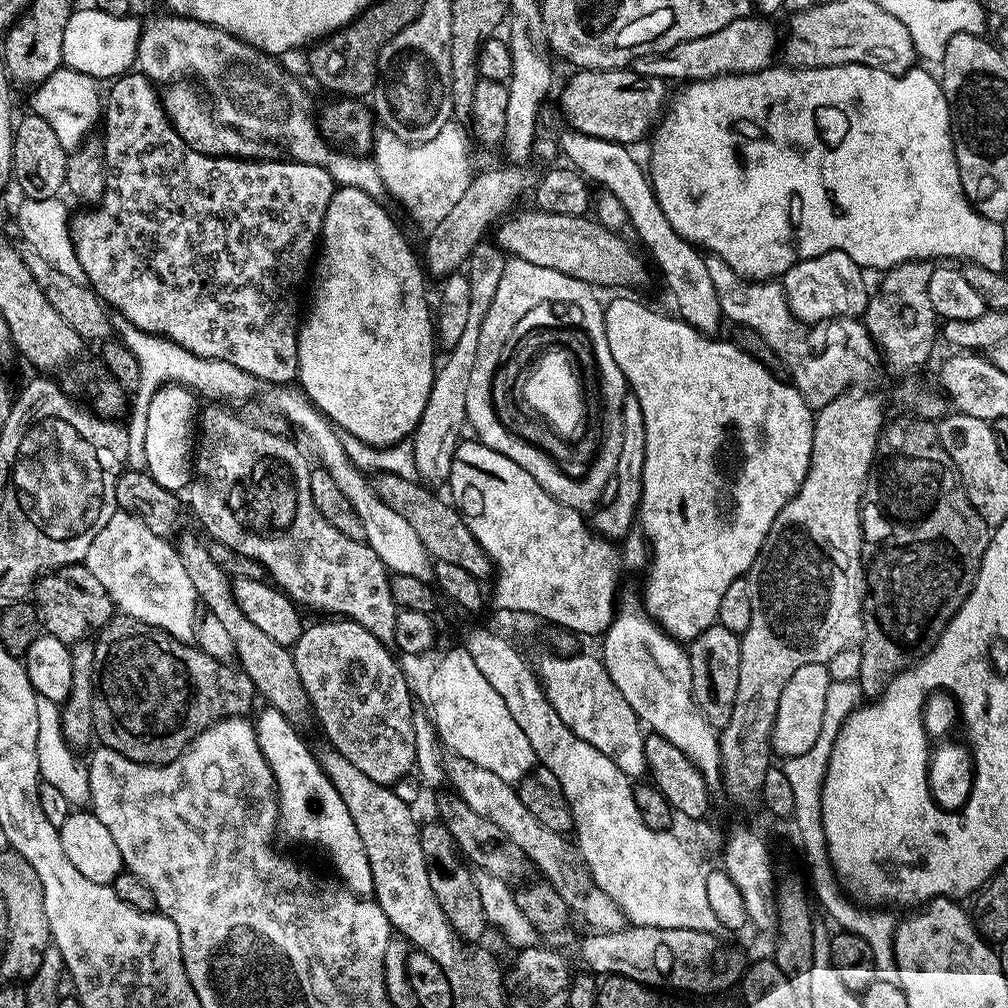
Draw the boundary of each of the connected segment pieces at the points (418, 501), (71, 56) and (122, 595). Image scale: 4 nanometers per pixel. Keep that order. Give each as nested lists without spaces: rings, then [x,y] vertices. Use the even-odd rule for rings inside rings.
[[[381,472],[374,480],[378,498],[390,506],[390,510],[406,518],[410,526],[422,538],[422,546],[426,546],[433,561],[451,562],[454,566],[462,566],[469,574],[474,574],[478,581],[487,581],[493,575],[492,559],[482,550],[478,538],[470,534],[470,526],[466,526],[463,516],[447,499],[439,500],[429,487],[408,476],[399,476],[393,472]],[[377,478],[377,479],[376,479]],[[413,480],[413,481],[412,481]],[[416,483],[416,484],[415,484]]]
[[[91,6],[77,7],[70,14],[70,22],[66,22],[66,34],[62,38],[63,67],[78,70],[97,82],[108,82],[123,76],[133,67],[136,44],[140,41],[141,21],[132,19],[102,14],[102,10]]]
[[[118,510],[102,526],[98,538],[90,542],[83,564],[102,582],[113,605],[123,615],[161,628],[175,640],[192,642],[198,635],[198,597],[179,552],[168,543],[165,537],[154,534],[146,522]]]

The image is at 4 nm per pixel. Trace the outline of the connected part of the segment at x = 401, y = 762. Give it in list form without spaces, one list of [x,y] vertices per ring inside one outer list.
[[[324,618],[321,624],[309,623],[298,642],[292,645],[294,666],[298,666],[298,678],[306,686],[308,703],[314,716],[320,719],[320,728],[329,745],[342,758],[358,766],[362,774],[374,778],[374,782],[394,786],[415,769],[414,718],[412,692],[400,664],[391,656],[389,645],[382,643],[370,630],[347,618]]]

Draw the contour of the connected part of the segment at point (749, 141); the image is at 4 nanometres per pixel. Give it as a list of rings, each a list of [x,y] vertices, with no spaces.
[[[850,64],[850,65],[834,65],[832,68],[797,68],[791,66],[769,66],[763,68],[760,72],[731,72],[729,76],[715,76],[709,80],[694,80],[683,85],[684,88],[680,93],[673,95],[669,99],[654,131],[651,133],[652,153],[646,160],[646,171],[651,179],[654,194],[657,196],[659,206],[666,214],[667,221],[670,222],[674,230],[686,239],[696,248],[703,250],[705,253],[722,258],[722,262],[726,262],[730,266],[730,270],[734,270],[739,276],[744,276],[747,280],[771,280],[773,278],[783,277],[798,262],[809,260],[815,256],[821,256],[827,252],[845,252],[850,254],[850,258],[854,258],[854,262],[859,264],[861,268],[876,267],[883,270],[896,268],[900,264],[905,264],[908,260],[927,260],[929,262],[940,262],[943,256],[949,256],[952,262],[967,262],[969,264],[977,264],[978,266],[986,266],[986,270],[994,270],[995,272],[1004,272],[1004,227],[1003,223],[991,220],[990,218],[982,218],[982,214],[978,214],[972,209],[972,204],[966,198],[966,194],[962,190],[962,178],[958,174],[958,162],[954,154],[954,142],[952,141],[952,112],[948,108],[948,103],[944,97],[944,89],[940,87],[939,79],[935,75],[932,76],[928,72],[923,72],[920,66],[913,67],[912,71],[904,73],[902,76],[895,76],[888,73],[886,69],[871,68],[866,65]]]

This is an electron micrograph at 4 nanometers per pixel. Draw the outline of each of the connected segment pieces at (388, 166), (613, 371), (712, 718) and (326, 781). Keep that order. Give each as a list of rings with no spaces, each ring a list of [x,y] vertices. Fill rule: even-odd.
[[[454,118],[448,120],[433,138],[420,144],[408,144],[385,128],[377,127],[373,131],[372,161],[376,165],[379,177],[383,180],[385,191],[390,196],[392,194],[402,204],[417,226],[423,229],[423,233],[432,232],[434,227],[447,217],[448,211],[451,211],[455,203],[462,198],[475,176],[476,172],[474,167],[472,168],[466,138],[468,139],[468,132],[465,125]]]
[[[606,326],[592,328],[592,334],[588,337],[591,355],[594,357],[595,367],[600,372],[600,392],[604,395],[604,410],[602,409],[602,435],[600,447],[596,449],[596,457],[588,468],[588,473],[582,477],[570,477],[561,473],[549,456],[541,455],[536,460],[536,465],[527,468],[526,474],[534,478],[542,489],[546,490],[555,500],[562,502],[571,508],[588,510],[595,507],[604,490],[615,481],[618,470],[618,457],[622,450],[622,410],[624,399],[630,395],[630,389],[622,370],[618,370],[618,362],[614,362],[614,354],[610,354],[610,345],[606,343]]]
[[[719,622],[712,624],[698,638],[687,645],[690,674],[692,675],[692,693],[697,706],[706,719],[716,729],[730,722],[730,713],[734,710],[734,697],[738,695],[738,662],[740,661],[740,636],[726,630]]]
[[[264,706],[261,709],[260,717],[254,720],[256,741],[276,779],[276,797],[280,800],[279,831],[288,840],[305,840],[321,848],[332,859],[335,875],[347,888],[358,896],[367,897],[372,892],[370,862],[362,838],[358,838],[354,818],[350,818],[350,810],[346,810],[346,802],[342,802],[342,794],[334,790],[330,778],[320,769],[319,759],[296,733],[299,732],[297,725],[291,724],[277,708]]]

